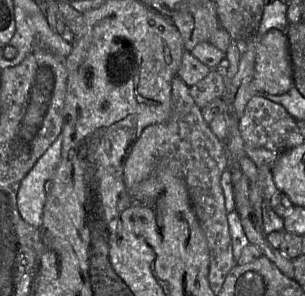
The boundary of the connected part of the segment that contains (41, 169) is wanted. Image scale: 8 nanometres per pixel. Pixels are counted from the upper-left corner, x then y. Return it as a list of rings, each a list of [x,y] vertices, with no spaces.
[[[60,134],[23,178],[17,194],[21,217],[39,229],[42,226],[47,188],[61,159],[62,141]]]

